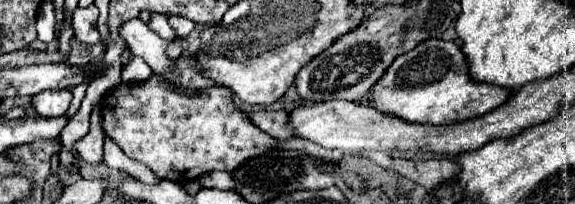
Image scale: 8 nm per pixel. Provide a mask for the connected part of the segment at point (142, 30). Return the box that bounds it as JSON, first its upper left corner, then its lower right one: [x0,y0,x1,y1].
[120,17,174,75]

